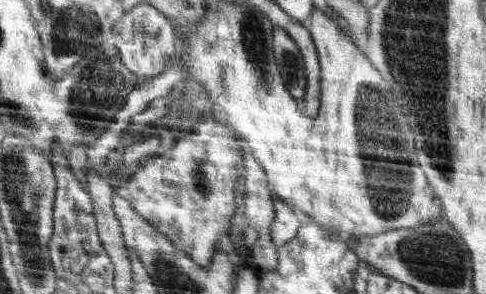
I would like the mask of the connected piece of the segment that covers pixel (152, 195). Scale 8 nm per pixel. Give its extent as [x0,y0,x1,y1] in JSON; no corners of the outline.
[114,117,244,268]

